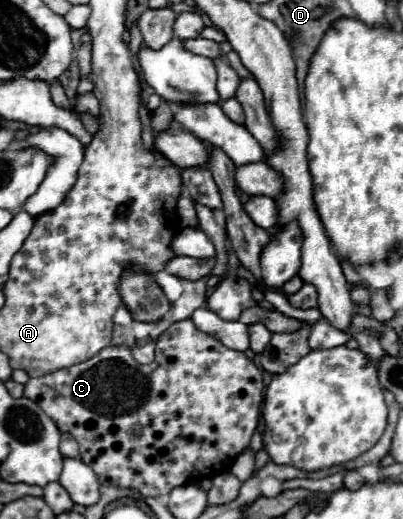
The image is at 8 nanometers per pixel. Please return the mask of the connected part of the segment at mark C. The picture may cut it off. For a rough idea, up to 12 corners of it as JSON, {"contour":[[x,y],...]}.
{"contour":[[170,325],[30,379],[102,485],[168,495],[248,447],[264,381]]}

